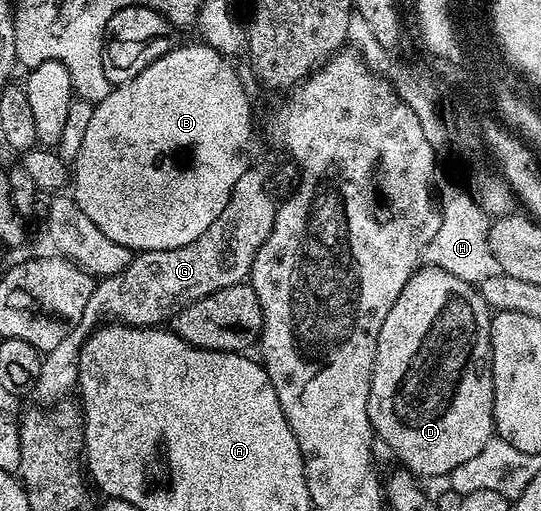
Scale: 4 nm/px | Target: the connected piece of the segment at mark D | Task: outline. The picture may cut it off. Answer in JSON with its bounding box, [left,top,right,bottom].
[369,265,495,477]

